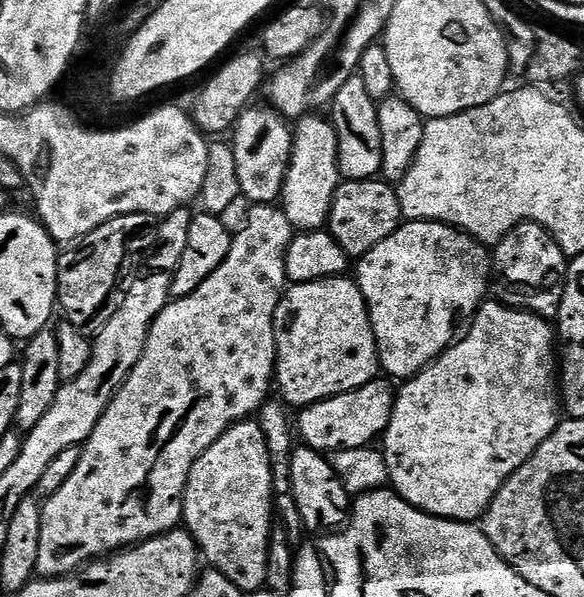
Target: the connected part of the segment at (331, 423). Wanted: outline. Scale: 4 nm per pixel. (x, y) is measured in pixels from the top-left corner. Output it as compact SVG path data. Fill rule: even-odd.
M376 379L353 391L306 406L300 412L303 414L299 417L299 427L297 423L298 436L299 433L303 436L302 444L318 453L330 455L339 449L365 449L378 442L387 432L395 406L397 393L394 388L391 390L390 384L390 380Z

